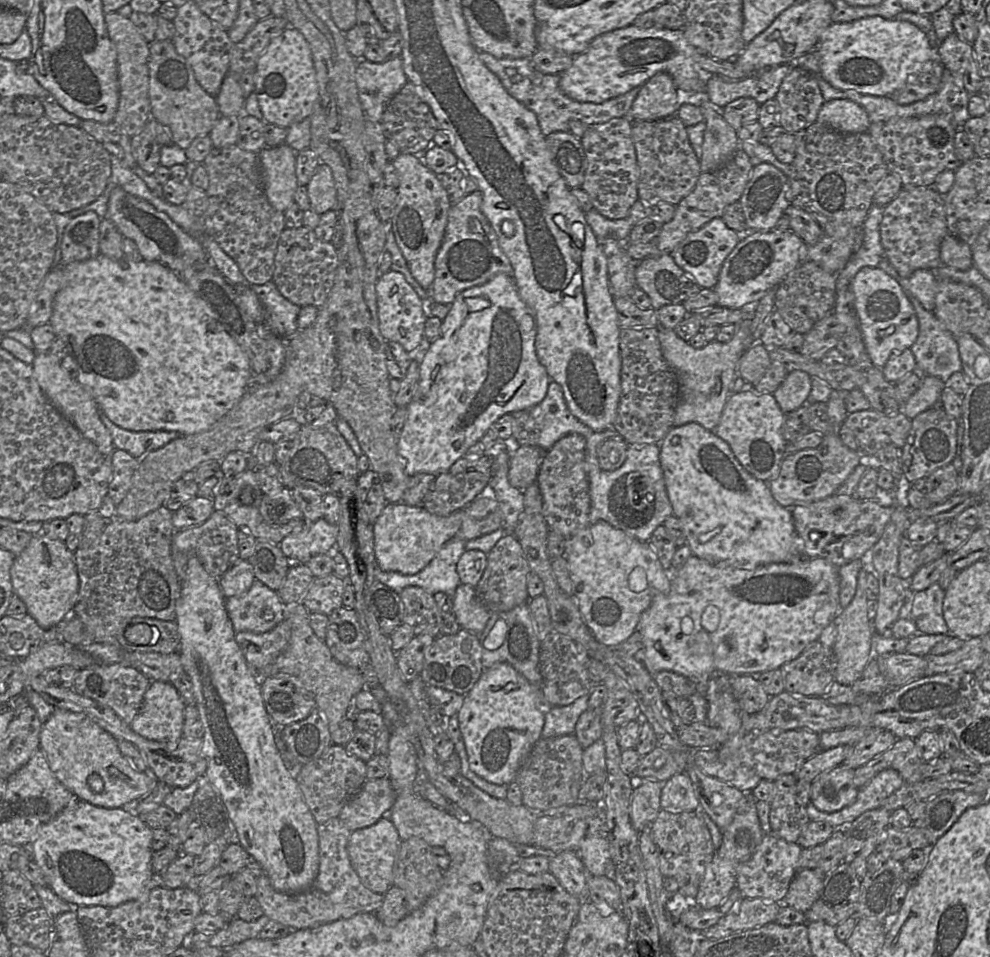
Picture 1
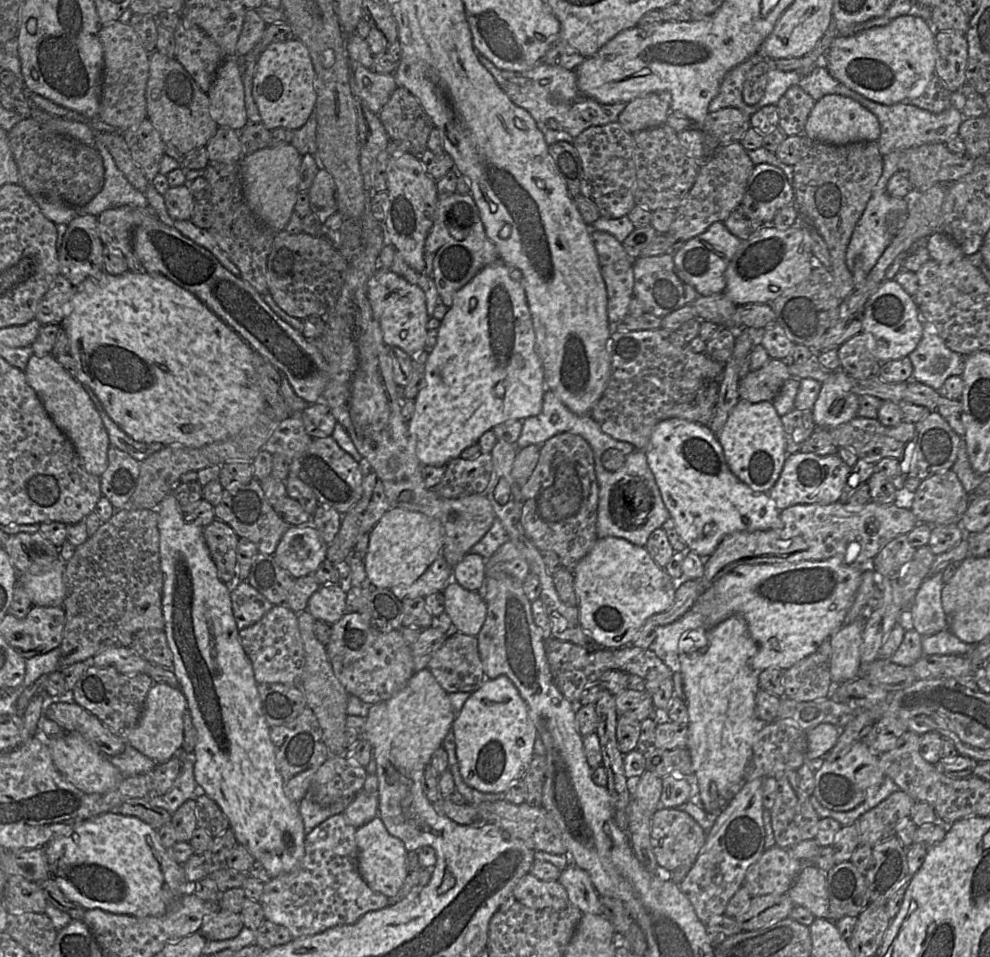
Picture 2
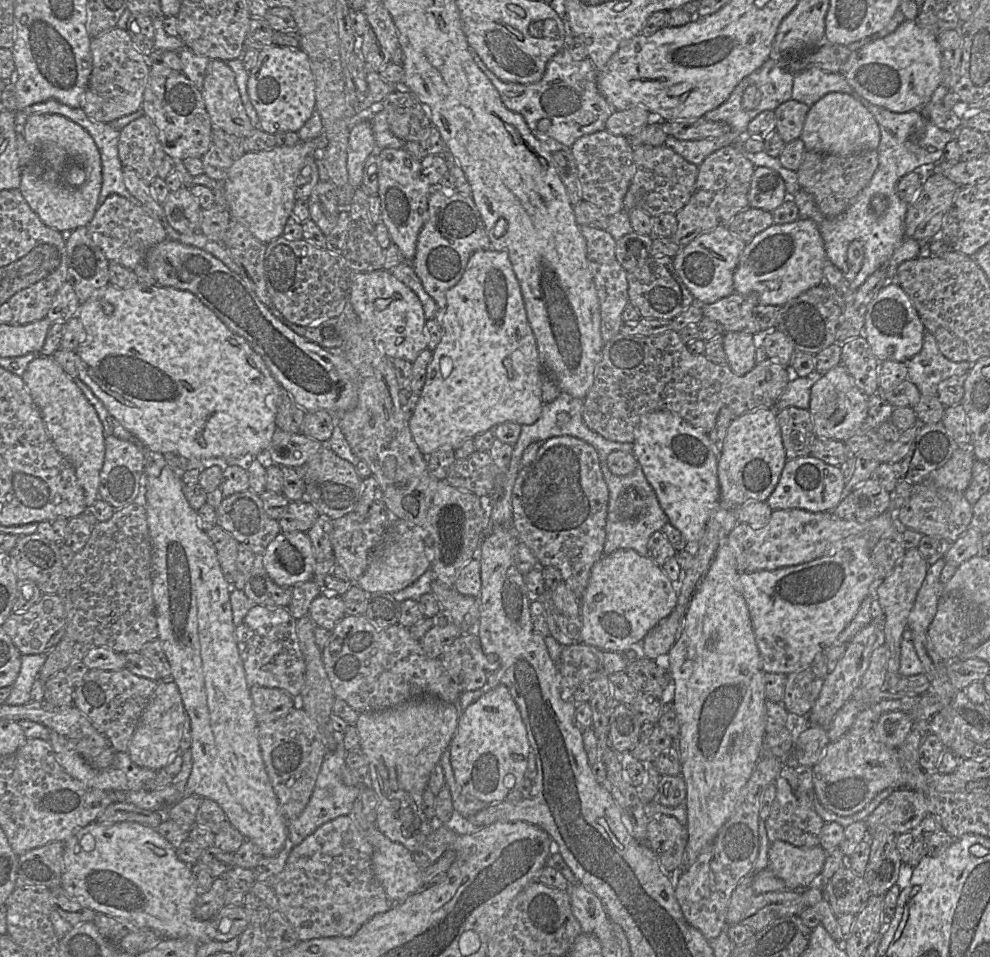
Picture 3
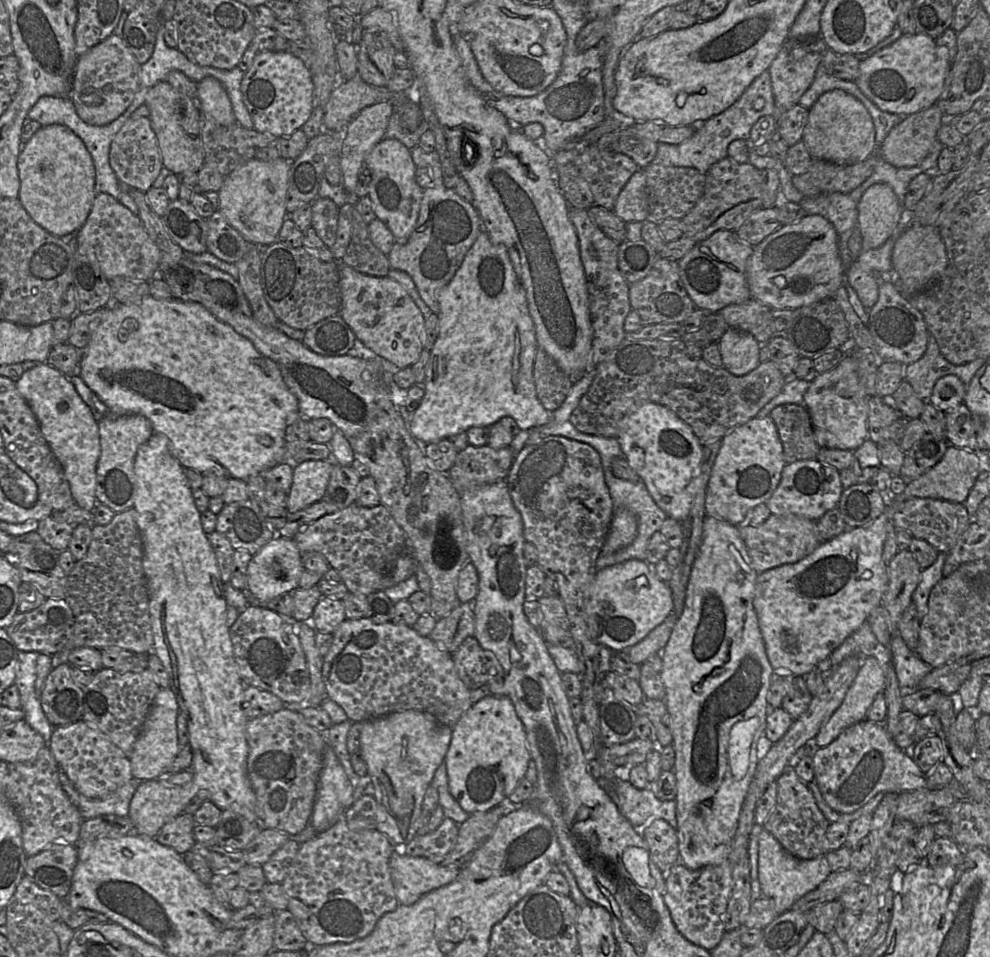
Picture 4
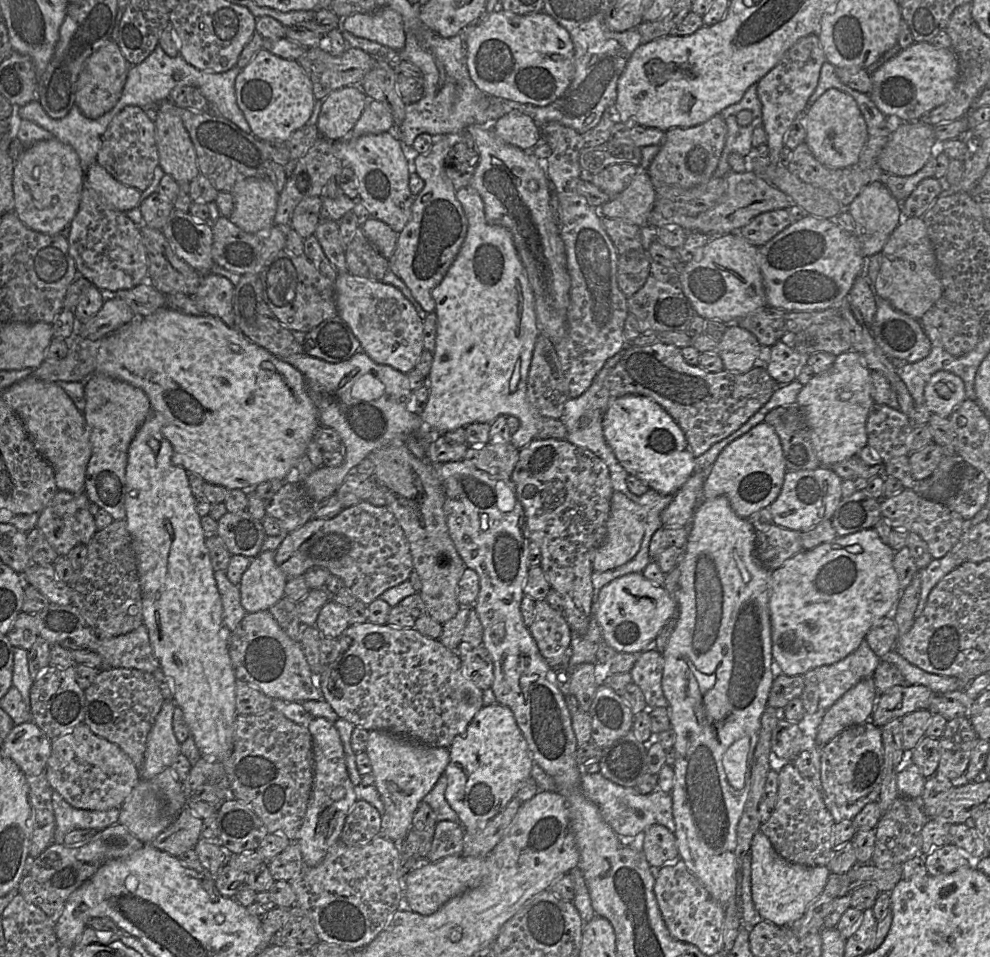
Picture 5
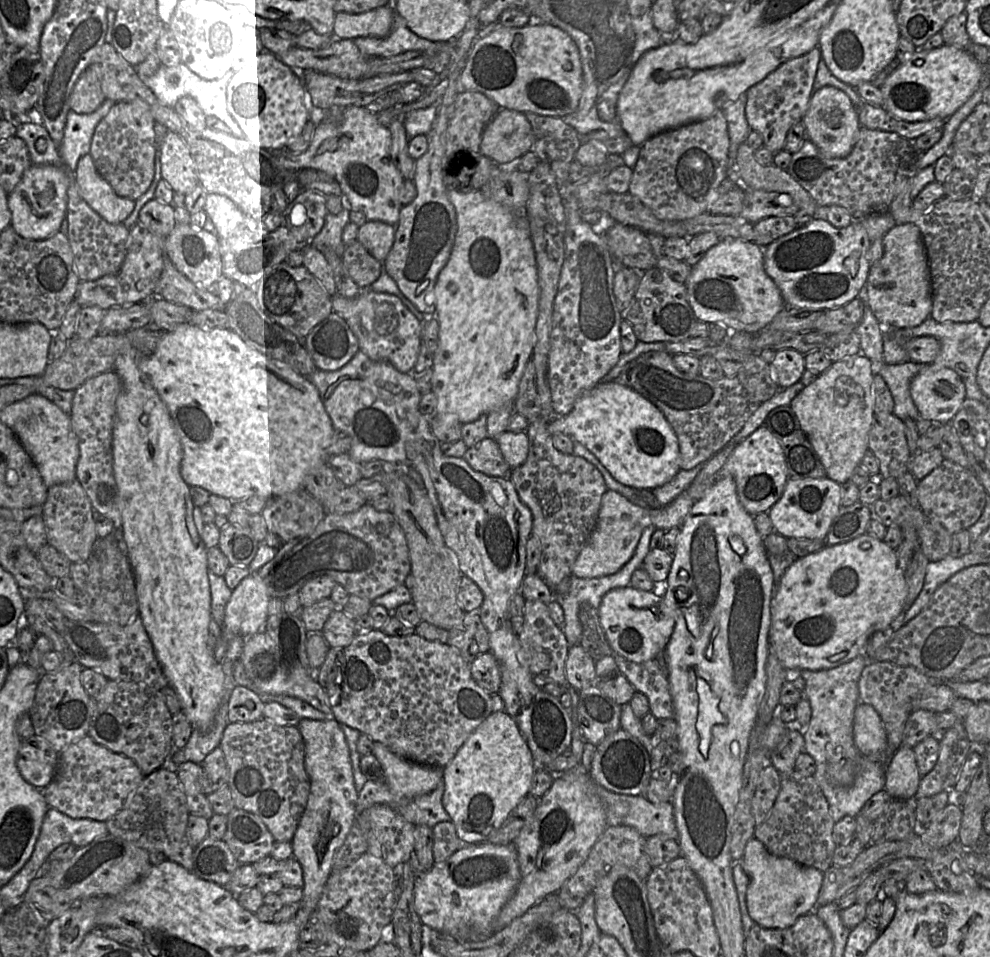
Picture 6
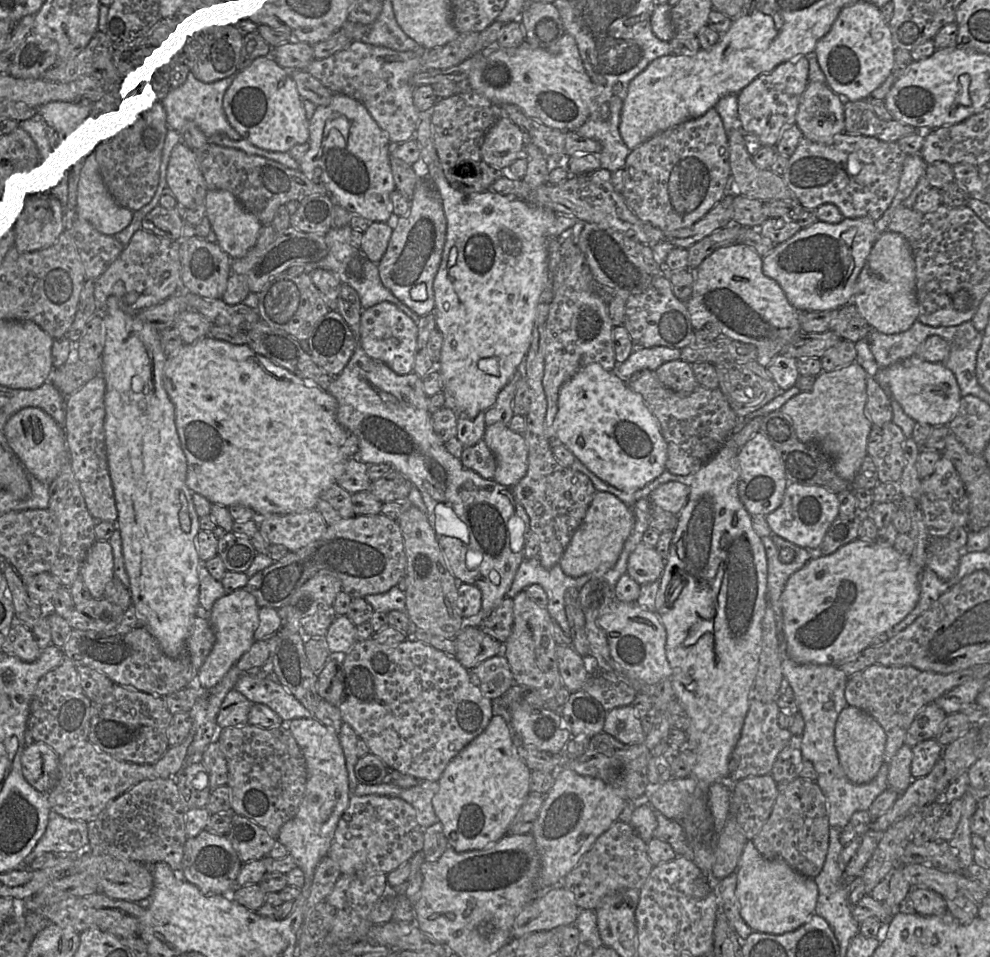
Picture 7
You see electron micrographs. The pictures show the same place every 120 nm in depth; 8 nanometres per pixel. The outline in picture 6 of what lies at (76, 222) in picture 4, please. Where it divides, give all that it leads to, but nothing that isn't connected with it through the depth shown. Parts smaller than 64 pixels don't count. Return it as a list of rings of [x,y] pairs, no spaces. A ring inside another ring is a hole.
[[[32,164],[8,195],[11,225],[16,232],[27,239],[42,240],[59,231],[63,219],[67,216],[68,187],[69,177],[64,167]]]

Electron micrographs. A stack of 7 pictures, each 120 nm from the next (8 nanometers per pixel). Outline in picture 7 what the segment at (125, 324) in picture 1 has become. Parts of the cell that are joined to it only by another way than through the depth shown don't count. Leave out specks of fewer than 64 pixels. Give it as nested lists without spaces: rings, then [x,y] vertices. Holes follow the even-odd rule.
[[[210,336],[203,337],[192,344],[184,344],[174,354],[168,355],[163,371],[163,385],[175,407],[175,425],[181,448],[187,461],[187,486],[212,504],[229,507],[240,504],[252,508],[256,518],[270,514],[300,513],[316,508],[320,495],[342,474],[342,463],[346,460],[343,446],[347,432],[337,421],[338,403],[335,397],[318,385],[301,379],[287,369],[276,365],[268,358],[254,352],[248,344],[235,345]]]

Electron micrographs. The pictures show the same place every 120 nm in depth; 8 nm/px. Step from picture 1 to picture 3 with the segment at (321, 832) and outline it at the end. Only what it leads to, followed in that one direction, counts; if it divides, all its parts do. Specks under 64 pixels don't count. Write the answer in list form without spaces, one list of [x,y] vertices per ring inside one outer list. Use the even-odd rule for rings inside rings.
[[[348,815],[338,816],[322,824],[300,844],[292,847],[272,887],[278,899],[278,911],[292,925],[299,941],[351,937],[374,915],[386,912],[394,905],[373,873],[372,854],[372,845]]]

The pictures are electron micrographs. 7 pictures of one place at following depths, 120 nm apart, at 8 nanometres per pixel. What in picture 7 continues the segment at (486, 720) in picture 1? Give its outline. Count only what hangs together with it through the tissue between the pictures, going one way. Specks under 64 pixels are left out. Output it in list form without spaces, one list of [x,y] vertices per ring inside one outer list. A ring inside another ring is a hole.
[[[493,715],[485,730],[469,742],[459,753],[450,760],[445,767],[441,777],[438,780],[439,789],[432,798],[434,811],[443,826],[443,833],[447,838],[448,844],[457,852],[465,852],[471,850],[480,850],[500,840],[505,834],[512,820],[516,816],[521,806],[526,801],[530,793],[530,775],[531,770],[520,758],[517,749],[512,741],[512,729],[509,724],[500,715]]]

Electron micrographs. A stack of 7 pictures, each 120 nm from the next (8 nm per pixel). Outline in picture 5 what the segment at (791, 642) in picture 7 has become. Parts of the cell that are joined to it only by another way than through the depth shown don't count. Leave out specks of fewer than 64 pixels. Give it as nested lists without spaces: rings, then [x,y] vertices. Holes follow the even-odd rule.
[[[869,528],[846,536],[837,537],[831,542],[822,543],[811,550],[802,550],[785,561],[780,568],[771,572],[769,609],[772,626],[772,656],[775,669],[778,673],[788,676],[803,676],[809,670],[824,665],[831,665],[842,660],[859,647],[869,630],[878,621],[888,615],[892,615],[901,596],[899,579],[893,567],[894,554],[895,551],[881,541],[877,531],[874,528]]]

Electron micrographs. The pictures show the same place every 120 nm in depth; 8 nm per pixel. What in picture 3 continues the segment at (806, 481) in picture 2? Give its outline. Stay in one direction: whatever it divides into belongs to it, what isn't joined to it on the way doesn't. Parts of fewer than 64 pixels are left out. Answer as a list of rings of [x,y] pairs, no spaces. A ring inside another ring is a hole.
[[[811,455],[787,460],[779,481],[766,500],[774,510],[803,509],[809,512],[833,511],[843,498],[845,479],[839,466],[829,465]]]

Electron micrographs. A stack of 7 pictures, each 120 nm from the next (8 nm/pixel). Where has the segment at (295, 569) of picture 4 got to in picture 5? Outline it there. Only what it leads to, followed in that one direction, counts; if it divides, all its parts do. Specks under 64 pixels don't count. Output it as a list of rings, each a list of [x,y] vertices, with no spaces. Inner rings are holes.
[[[261,551],[243,573],[239,585],[241,605],[247,613],[269,610],[285,597],[288,581],[275,562],[275,551]]]

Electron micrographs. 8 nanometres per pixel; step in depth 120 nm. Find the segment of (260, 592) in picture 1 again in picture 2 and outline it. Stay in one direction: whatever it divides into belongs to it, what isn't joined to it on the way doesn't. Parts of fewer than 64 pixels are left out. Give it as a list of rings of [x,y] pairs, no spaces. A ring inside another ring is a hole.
[[[247,581],[230,586],[232,611],[238,630],[254,625],[274,606]]]

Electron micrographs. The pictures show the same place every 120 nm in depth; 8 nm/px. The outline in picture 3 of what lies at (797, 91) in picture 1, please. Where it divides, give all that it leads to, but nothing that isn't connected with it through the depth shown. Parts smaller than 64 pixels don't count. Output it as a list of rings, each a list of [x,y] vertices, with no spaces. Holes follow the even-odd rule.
[[[790,99],[774,110],[776,131],[785,143],[800,138],[809,109],[808,105]]]

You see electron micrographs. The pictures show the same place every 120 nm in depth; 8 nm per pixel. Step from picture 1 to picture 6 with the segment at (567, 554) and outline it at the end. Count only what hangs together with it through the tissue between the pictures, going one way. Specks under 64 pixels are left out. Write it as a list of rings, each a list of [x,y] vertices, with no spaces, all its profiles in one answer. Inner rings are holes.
[[[631,586],[610,590],[602,598],[598,609],[601,627],[610,647],[628,661],[643,663],[655,659],[666,649],[674,629],[674,618],[665,605],[660,588],[643,591]]]

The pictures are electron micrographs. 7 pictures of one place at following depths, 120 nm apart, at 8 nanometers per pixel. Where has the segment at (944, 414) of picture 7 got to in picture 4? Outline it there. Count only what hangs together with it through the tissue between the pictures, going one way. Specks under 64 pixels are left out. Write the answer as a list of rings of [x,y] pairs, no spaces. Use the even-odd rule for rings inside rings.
[[[947,375],[937,380],[928,402],[946,413],[964,403],[965,394],[963,382],[956,375]]]

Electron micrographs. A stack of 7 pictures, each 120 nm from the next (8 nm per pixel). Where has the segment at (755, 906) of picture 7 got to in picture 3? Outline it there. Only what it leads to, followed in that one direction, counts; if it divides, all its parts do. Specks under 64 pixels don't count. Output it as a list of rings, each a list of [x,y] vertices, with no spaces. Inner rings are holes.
[[[785,841],[772,842],[768,850],[768,867],[772,872],[780,879],[782,879],[789,890],[805,889],[820,879],[820,873],[822,871],[825,862],[825,853],[820,844],[811,848],[799,848]]]

